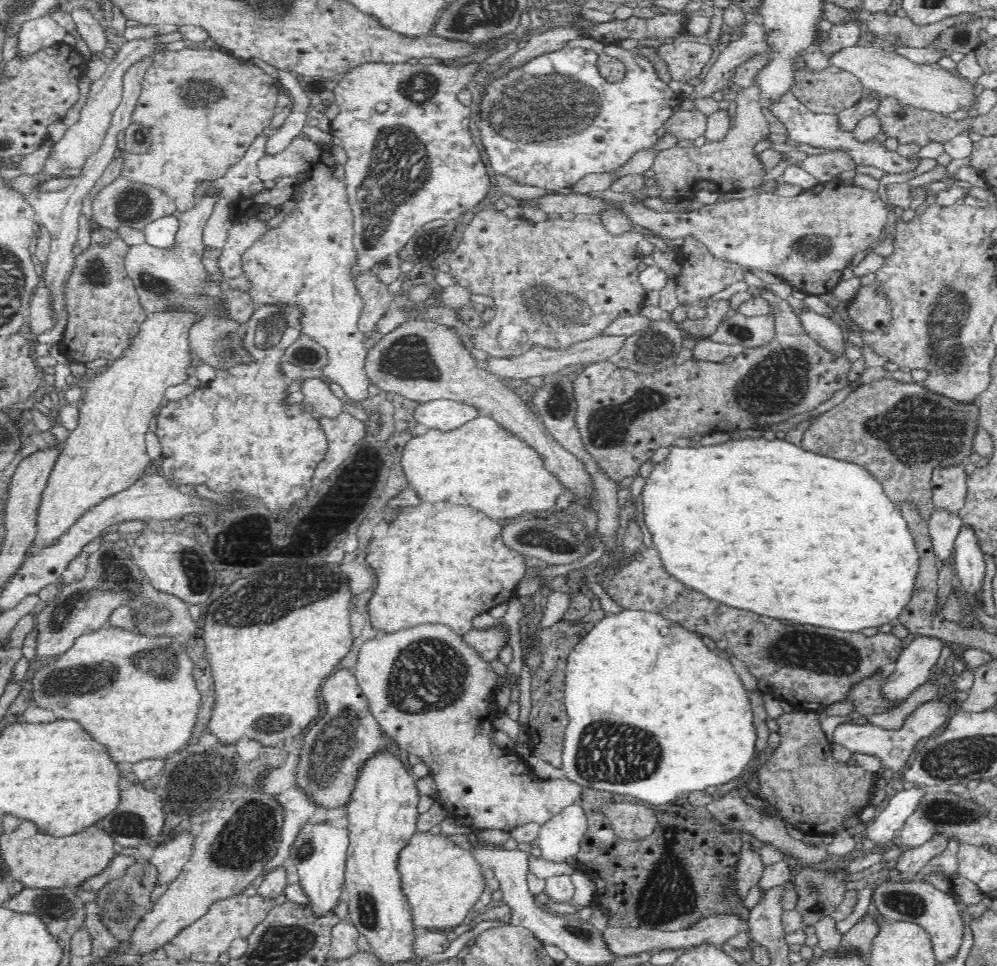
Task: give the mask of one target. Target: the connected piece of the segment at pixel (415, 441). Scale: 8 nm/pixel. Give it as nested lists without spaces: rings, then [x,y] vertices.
[[[444,397],[416,401],[410,416],[428,430],[404,435],[398,466],[408,490],[422,500],[451,499],[480,509],[493,519],[516,517],[521,512],[553,510],[561,486],[542,469],[537,454],[504,432],[486,414]]]

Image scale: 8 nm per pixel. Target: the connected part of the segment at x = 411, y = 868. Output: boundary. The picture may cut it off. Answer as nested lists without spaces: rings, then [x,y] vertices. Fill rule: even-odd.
[[[414,833],[398,850],[393,867],[398,879],[398,889],[407,904],[409,926],[412,929],[454,927],[469,920],[471,904],[484,888],[484,878],[470,853],[456,840],[444,834]]]

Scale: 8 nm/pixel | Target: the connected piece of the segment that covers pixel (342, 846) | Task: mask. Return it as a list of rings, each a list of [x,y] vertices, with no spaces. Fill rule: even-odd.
[[[308,818],[298,826],[298,834],[288,846],[288,854],[294,858],[298,878],[310,896],[314,912],[320,915],[332,912],[340,896],[344,895],[344,852],[348,846],[348,830],[336,824],[332,818]]]

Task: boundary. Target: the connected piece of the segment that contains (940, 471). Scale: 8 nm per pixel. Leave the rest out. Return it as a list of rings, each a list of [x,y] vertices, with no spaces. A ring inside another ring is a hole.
[[[964,465],[938,468],[933,472],[930,478],[930,502],[934,510],[957,514],[966,494],[966,476]]]

